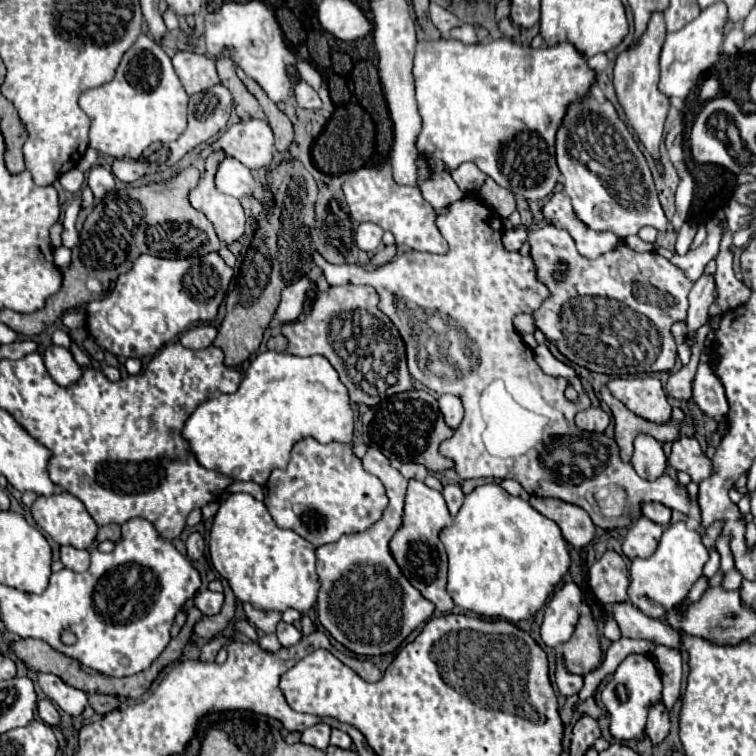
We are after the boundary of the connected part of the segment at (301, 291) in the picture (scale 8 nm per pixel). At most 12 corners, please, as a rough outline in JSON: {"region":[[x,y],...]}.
{"region":[[308,278],[282,290],[270,327],[280,328],[302,314]]}

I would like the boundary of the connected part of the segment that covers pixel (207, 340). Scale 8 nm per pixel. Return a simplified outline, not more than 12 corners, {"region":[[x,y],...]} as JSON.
{"region":[[200,324],[180,336],[186,348],[206,348],[214,342],[218,328]]}

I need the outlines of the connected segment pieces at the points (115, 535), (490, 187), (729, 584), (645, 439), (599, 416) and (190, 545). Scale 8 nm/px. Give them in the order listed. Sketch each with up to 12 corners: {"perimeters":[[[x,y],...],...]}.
{"perimeters":[[[118,524],[102,526],[98,532],[98,542],[120,540]],[[486,178],[480,196],[502,218],[516,210],[514,194]],[[732,568],[724,576],[726,590],[738,590],[742,582],[740,572]],[[648,434],[634,438],[632,466],[644,480],[658,480],[666,456]],[[592,406],[576,414],[576,426],[588,432],[604,432],[610,416]],[[192,532],[186,540],[190,560],[204,554],[204,536]]]}

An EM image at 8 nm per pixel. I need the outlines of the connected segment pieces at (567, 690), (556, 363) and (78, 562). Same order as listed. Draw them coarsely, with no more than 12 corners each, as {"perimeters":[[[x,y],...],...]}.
{"perimeters":[[[556,654],[556,684],[560,694],[574,696],[584,676],[566,668],[564,654]],[[546,344],[534,348],[540,368],[550,376],[576,378],[576,370],[550,354]],[[60,546],[66,568],[84,572],[90,564],[88,550]]]}

